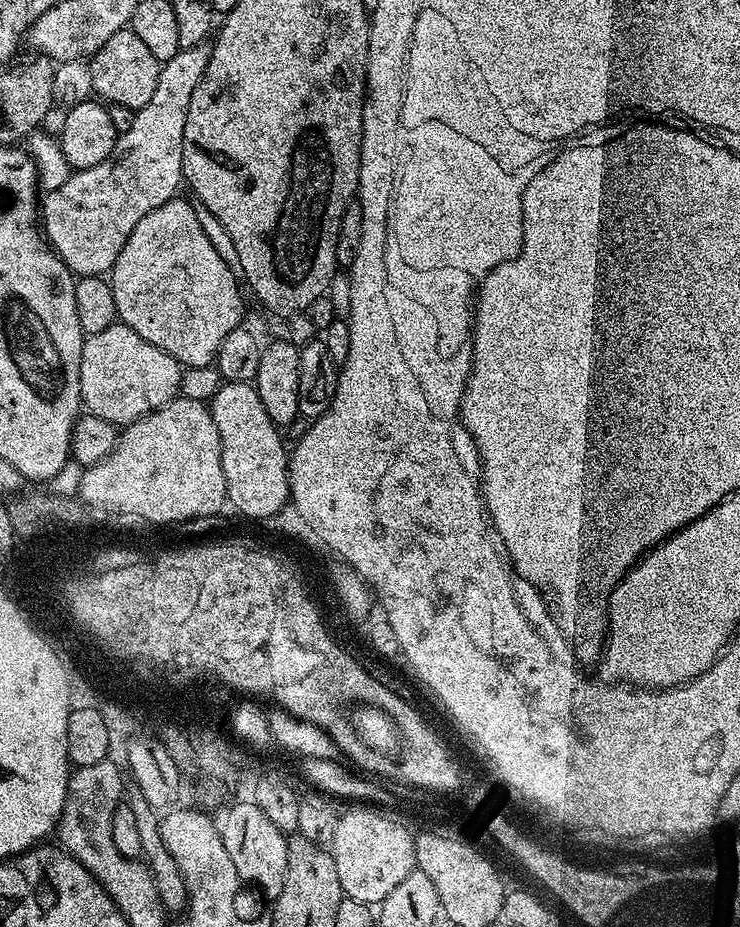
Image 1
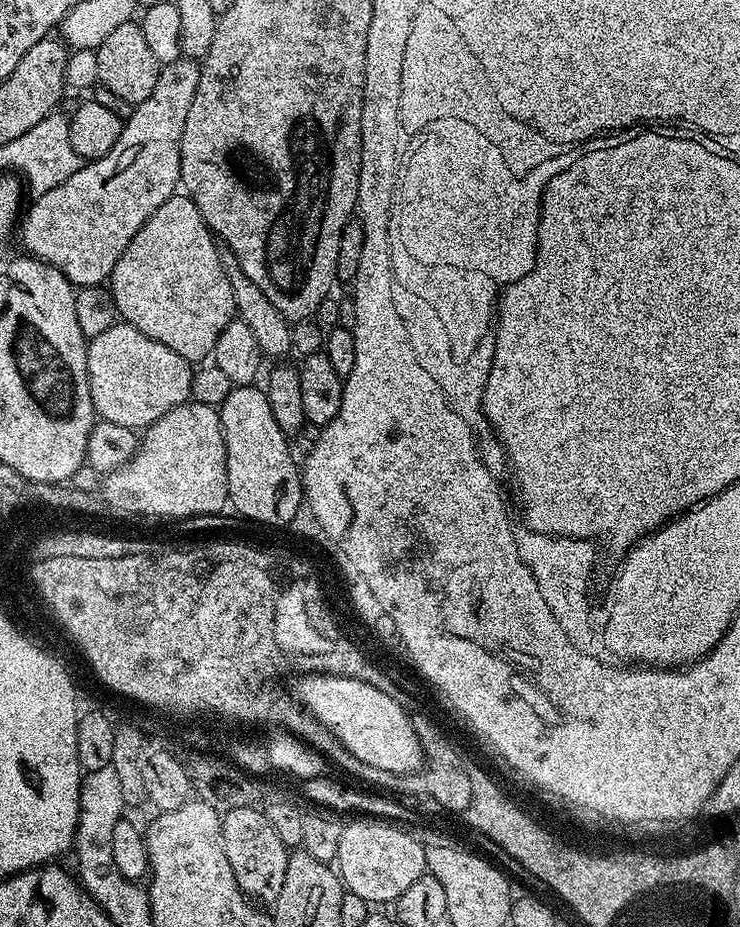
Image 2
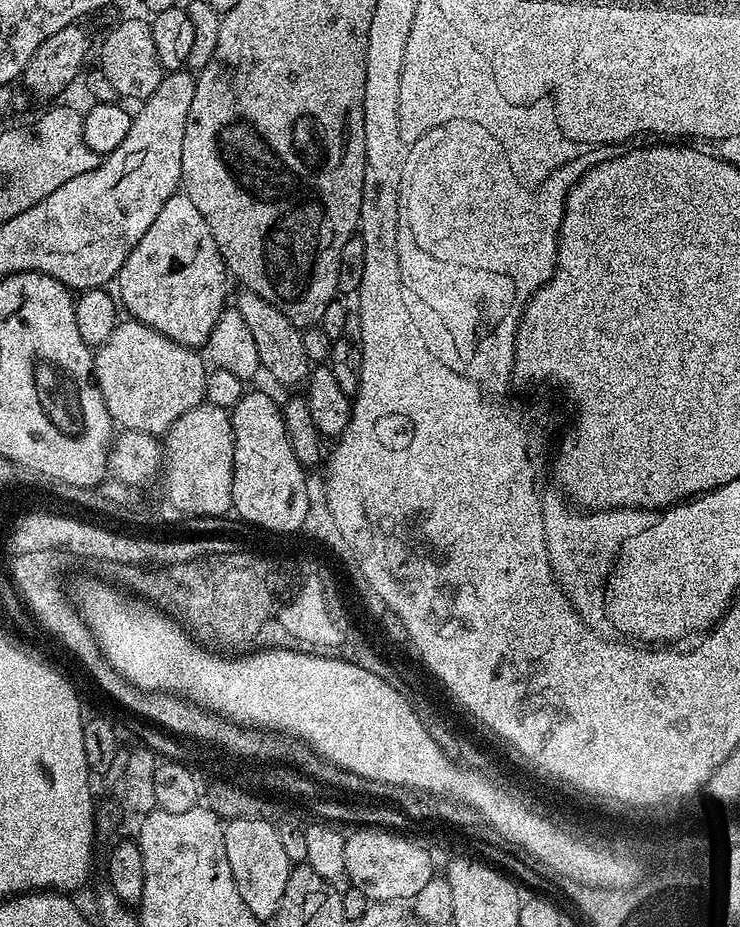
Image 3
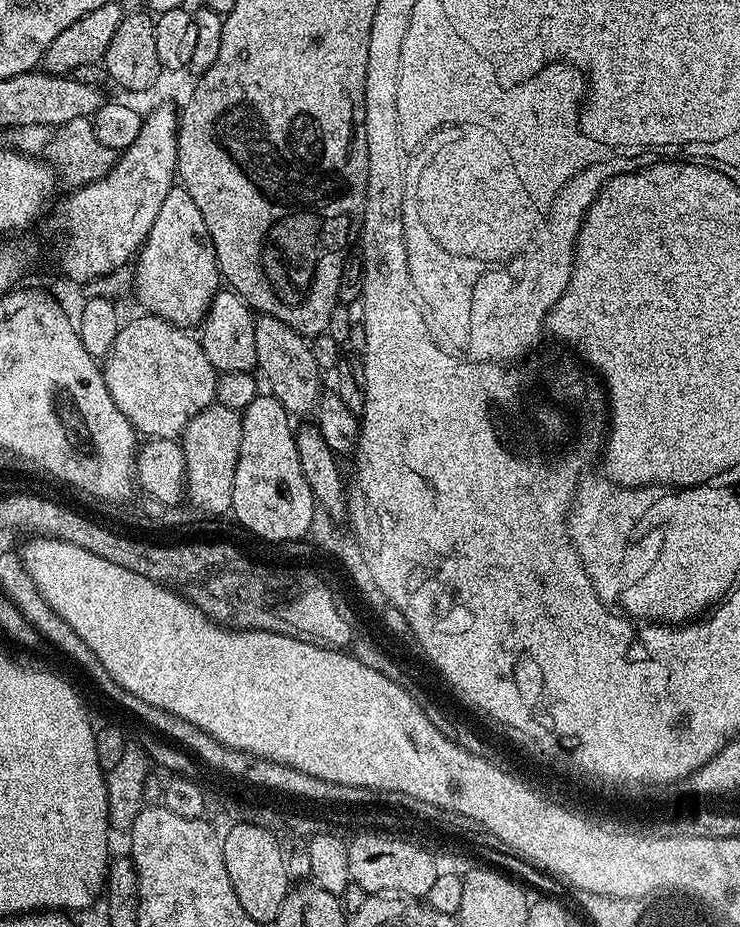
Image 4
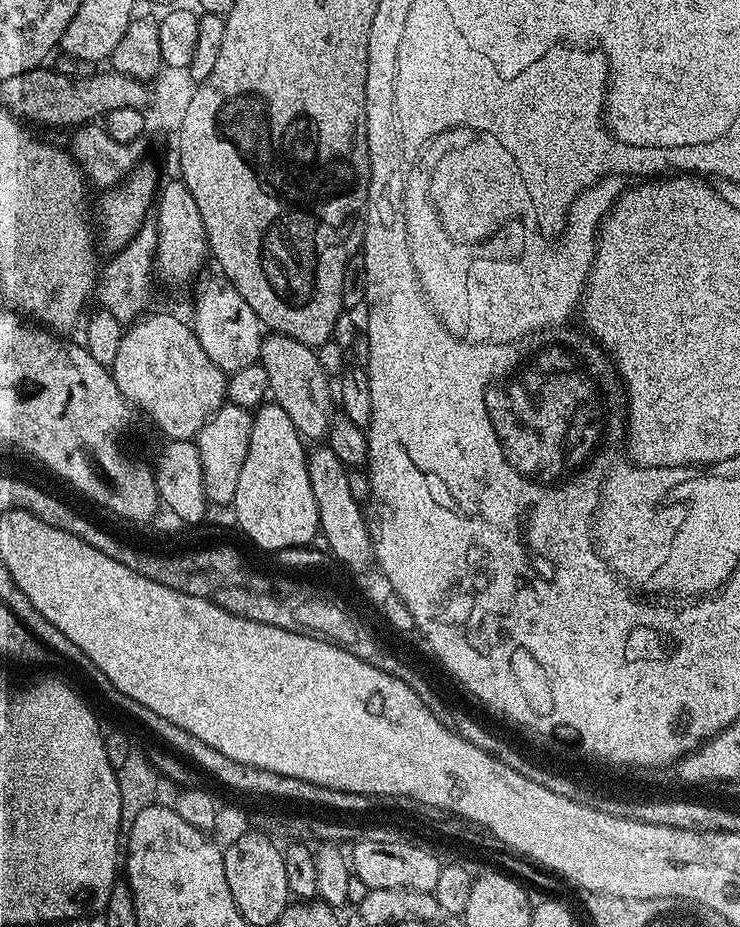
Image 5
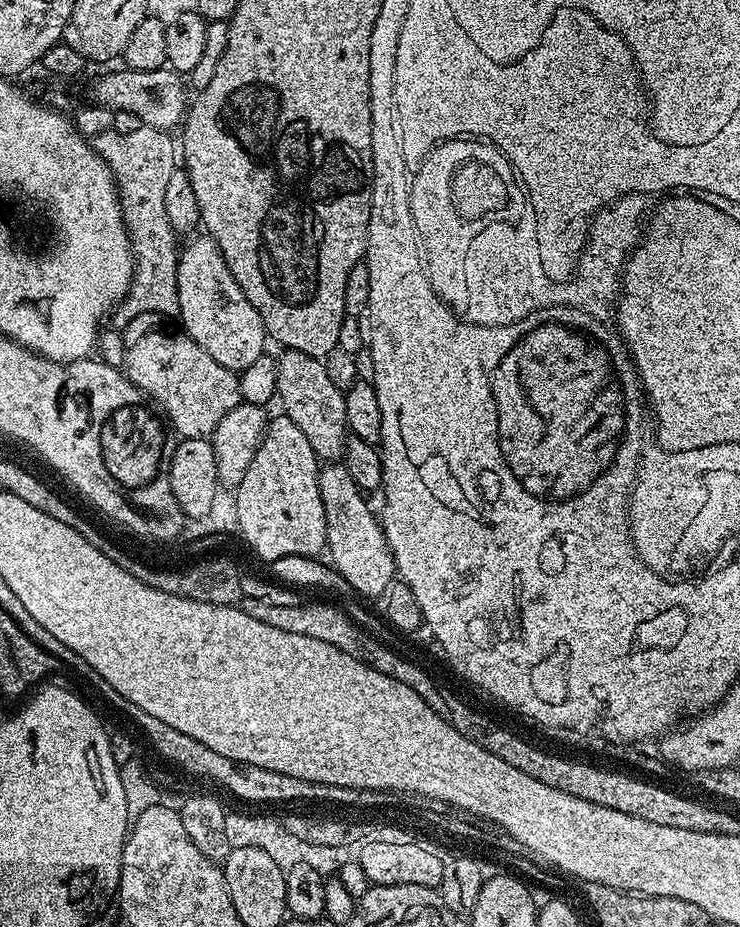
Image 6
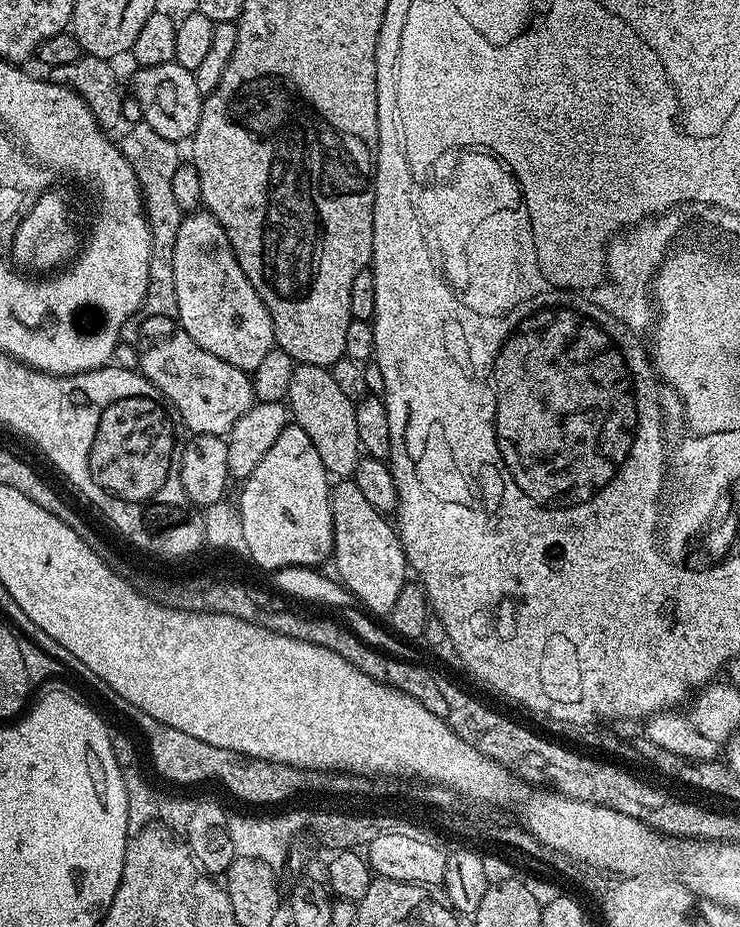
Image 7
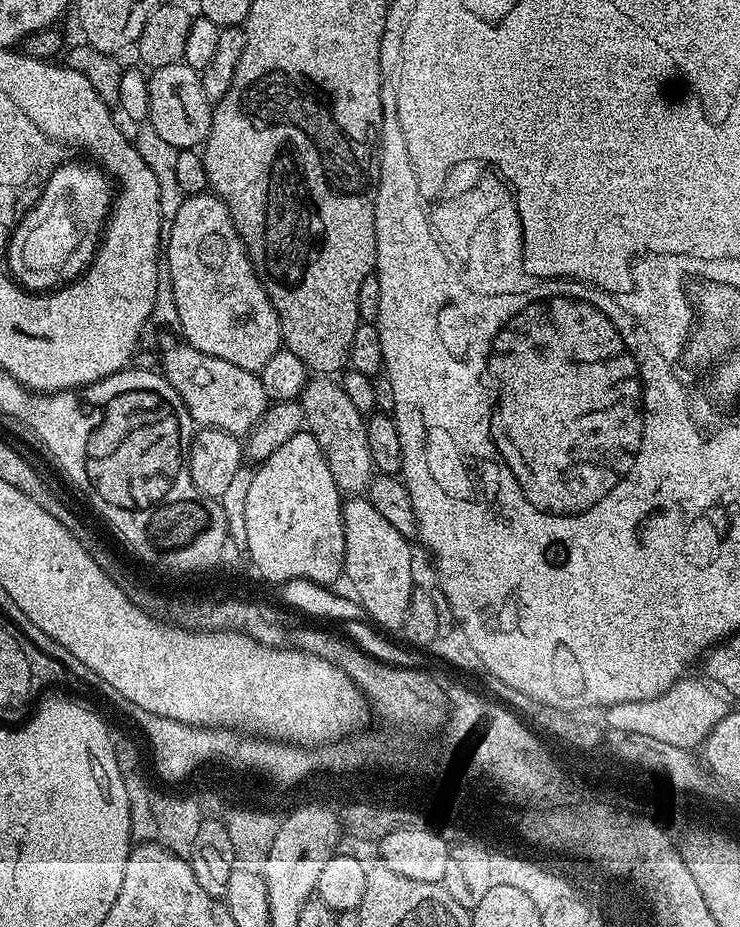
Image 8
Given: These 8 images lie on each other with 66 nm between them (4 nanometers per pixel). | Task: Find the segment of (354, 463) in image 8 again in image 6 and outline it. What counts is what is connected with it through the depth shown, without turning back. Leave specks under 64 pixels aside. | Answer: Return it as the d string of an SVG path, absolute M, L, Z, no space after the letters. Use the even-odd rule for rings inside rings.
M285 349L277 357L276 369L276 396L283 406L283 413L309 439L317 459L324 462L341 459L348 437L344 392L343 389L334 386L323 361L302 352Z

